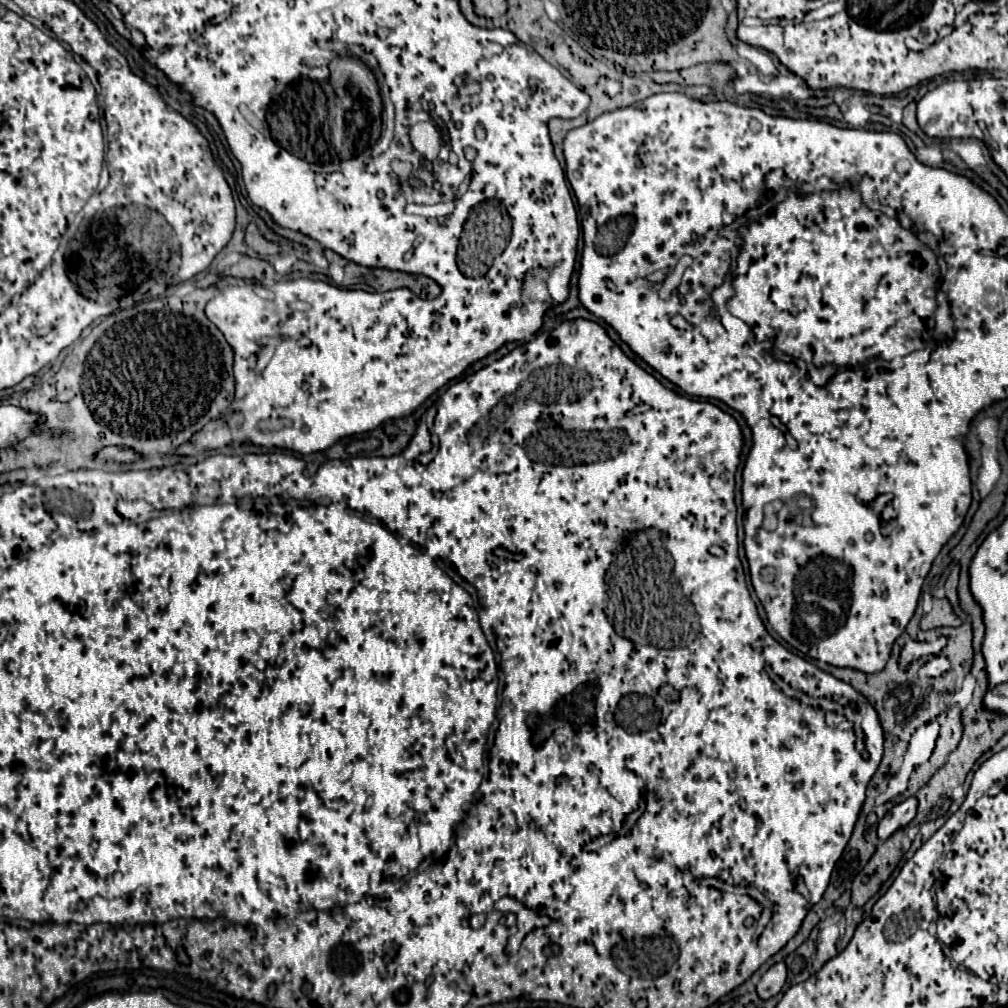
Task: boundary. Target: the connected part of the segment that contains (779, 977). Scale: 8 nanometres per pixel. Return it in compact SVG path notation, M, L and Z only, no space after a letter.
M780 961L776 965L772 965L764 975L762 979L758 981L758 995L760 999L770 999L774 995L778 995L782 991L786 983L786 965Z

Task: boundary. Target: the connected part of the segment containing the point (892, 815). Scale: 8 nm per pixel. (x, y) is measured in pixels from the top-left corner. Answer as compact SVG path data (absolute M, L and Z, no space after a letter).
M908 797L906 801L894 805L894 807L884 815L884 819L880 821L880 825L878 825L878 837L884 841L884 839L888 839L894 831L906 827L906 825L914 819L916 807L918 807L918 799L916 799L916 797Z

